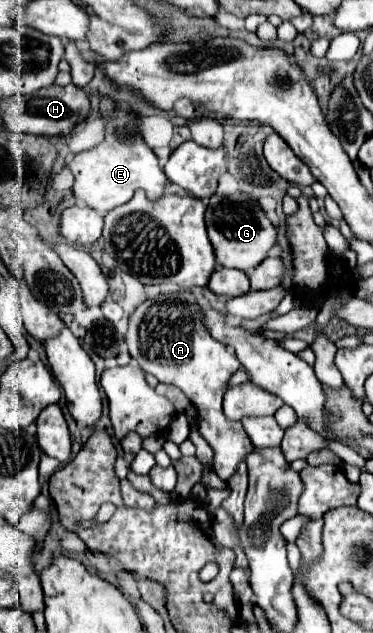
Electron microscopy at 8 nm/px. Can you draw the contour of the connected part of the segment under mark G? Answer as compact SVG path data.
M235 192L233 196L213 194L209 198L205 222L207 222L209 240L215 248L217 264L227 266L227 268L237 268L243 272L253 270L267 258L267 252L277 242L277 228L265 216L259 202L243 192Z

